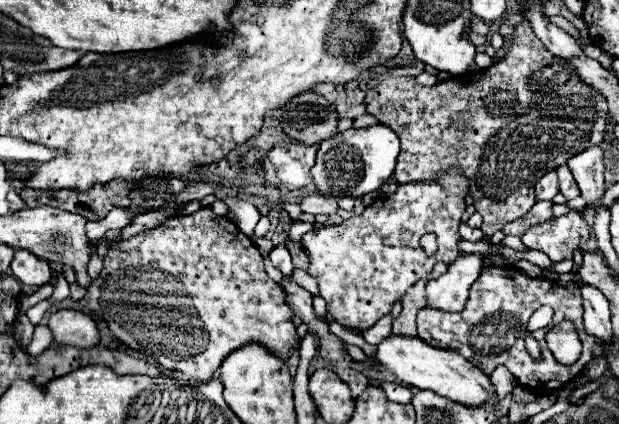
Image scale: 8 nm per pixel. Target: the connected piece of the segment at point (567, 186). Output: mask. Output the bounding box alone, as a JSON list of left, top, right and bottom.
[556,166,580,200]

